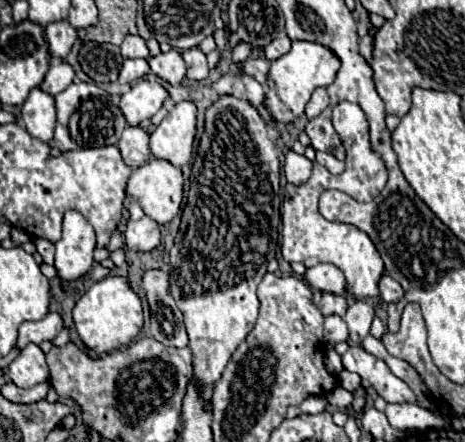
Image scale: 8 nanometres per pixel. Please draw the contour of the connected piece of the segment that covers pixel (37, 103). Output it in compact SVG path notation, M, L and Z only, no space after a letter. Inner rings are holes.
M33 88L21 106L21 120L25 130L43 142L53 138L55 128L55 100L41 88Z

